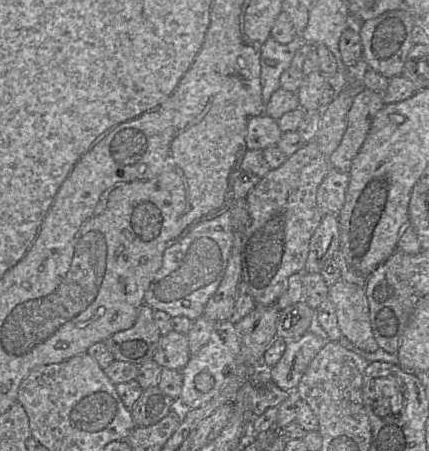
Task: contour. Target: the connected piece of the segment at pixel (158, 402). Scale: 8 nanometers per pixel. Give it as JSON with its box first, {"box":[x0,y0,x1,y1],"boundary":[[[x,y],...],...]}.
{"box":[129,385,178,427],"boundary":[[[156,385],[143,390],[129,411],[136,427],[147,427],[160,421],[175,406],[178,406],[176,401],[164,394]]]}

